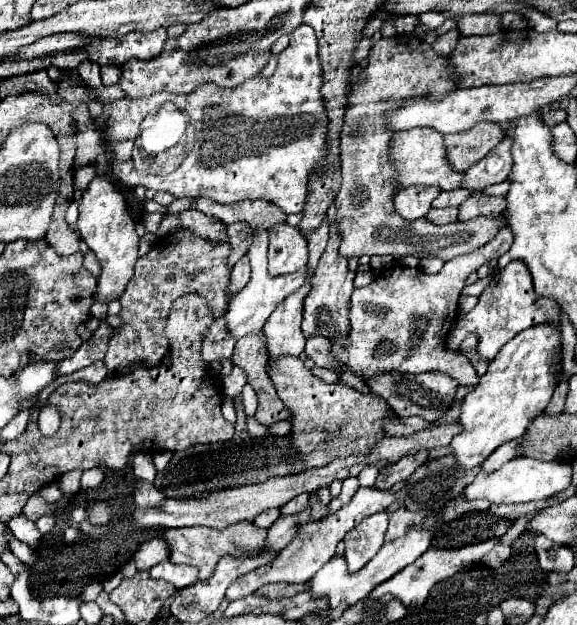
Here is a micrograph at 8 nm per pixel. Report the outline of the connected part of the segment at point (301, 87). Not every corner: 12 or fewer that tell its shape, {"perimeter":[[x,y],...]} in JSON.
{"perimeter":[[317,36],[277,70],[105,104],[125,186],[305,206],[327,114]]}

